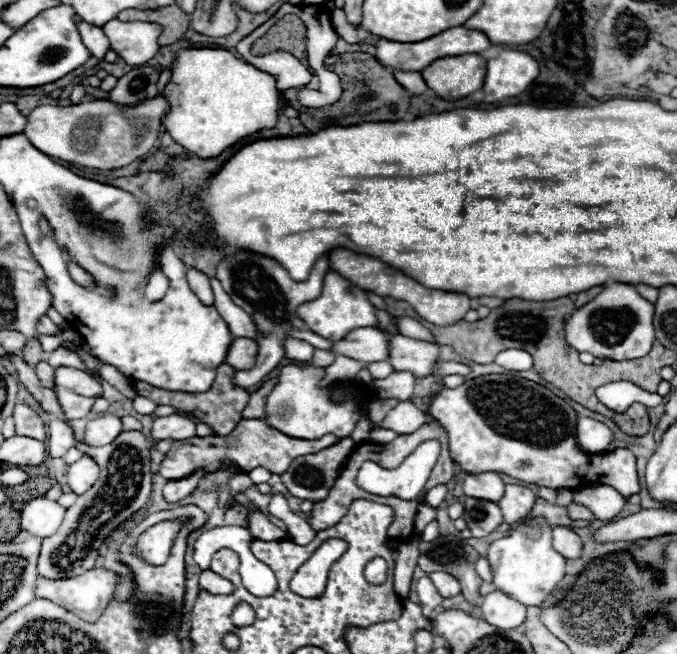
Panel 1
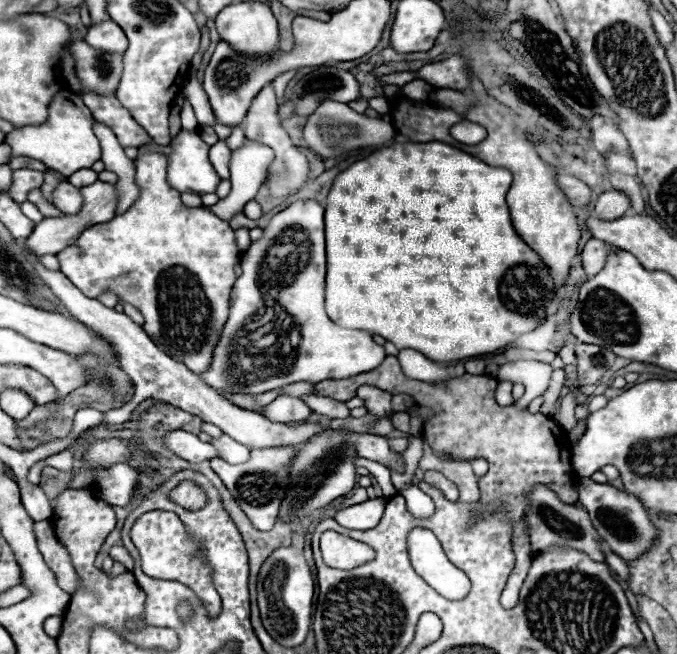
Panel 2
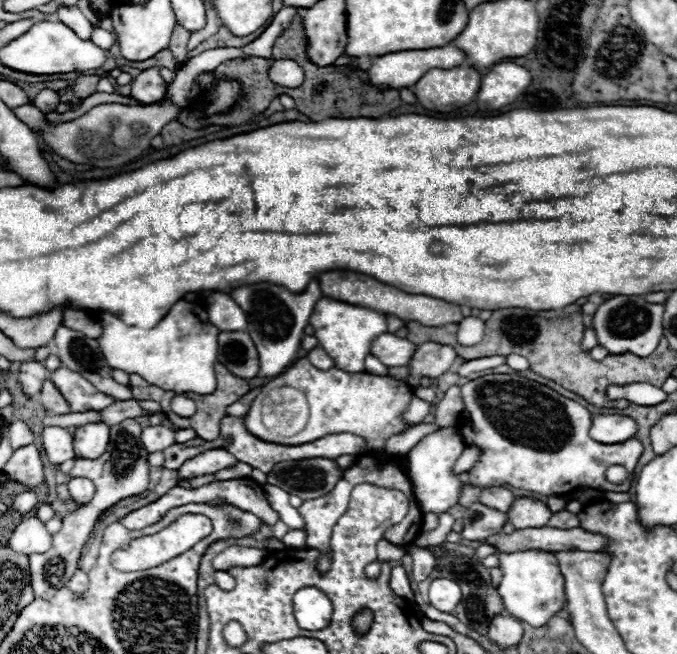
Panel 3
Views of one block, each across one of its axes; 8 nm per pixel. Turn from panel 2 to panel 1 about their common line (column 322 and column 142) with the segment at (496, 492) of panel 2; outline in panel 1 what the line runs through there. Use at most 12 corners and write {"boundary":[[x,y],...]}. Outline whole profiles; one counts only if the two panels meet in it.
{"boundary":[[220,364],[212,388],[168,392],[134,380],[138,396],[208,424],[216,436],[242,420],[250,394]]}

